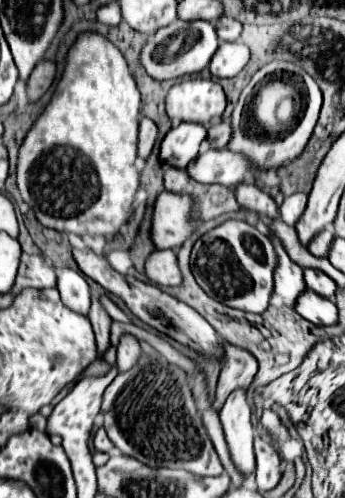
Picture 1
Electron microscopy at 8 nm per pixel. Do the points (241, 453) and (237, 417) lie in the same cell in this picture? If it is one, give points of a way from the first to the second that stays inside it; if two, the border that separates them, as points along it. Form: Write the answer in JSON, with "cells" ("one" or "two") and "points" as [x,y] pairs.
{"cells":"one","points":[[240,435]]}

